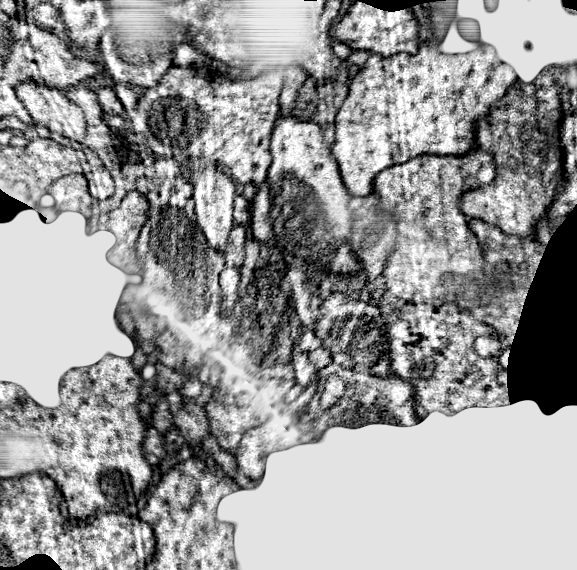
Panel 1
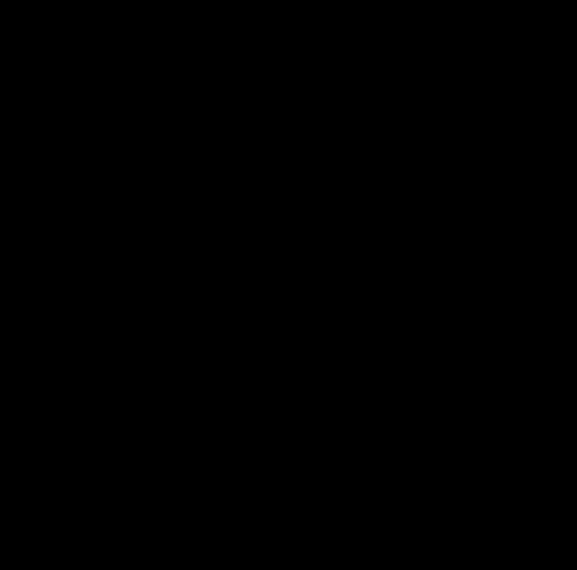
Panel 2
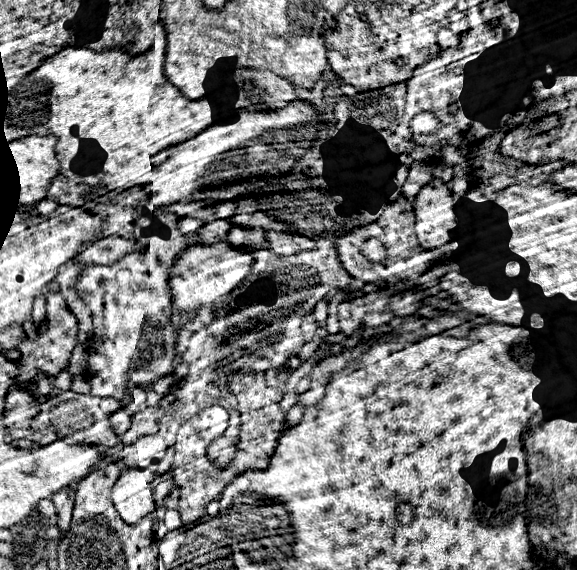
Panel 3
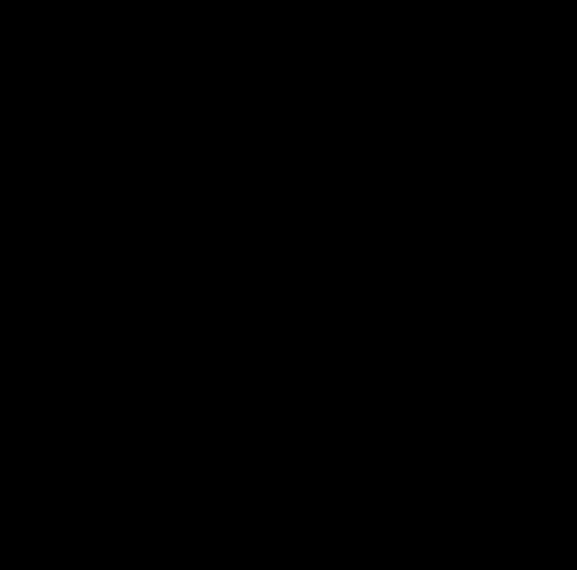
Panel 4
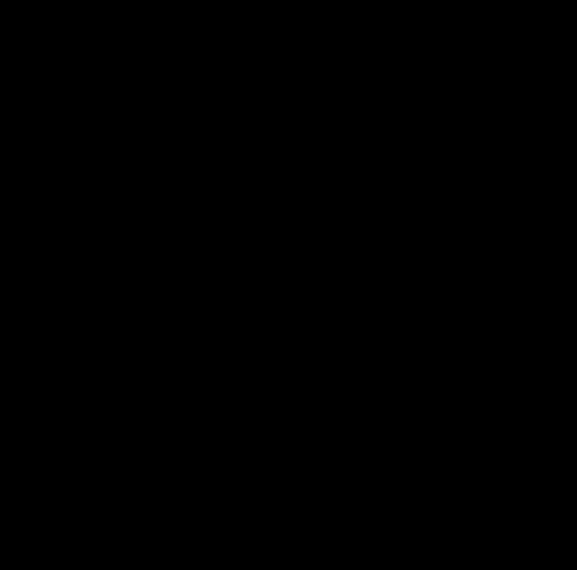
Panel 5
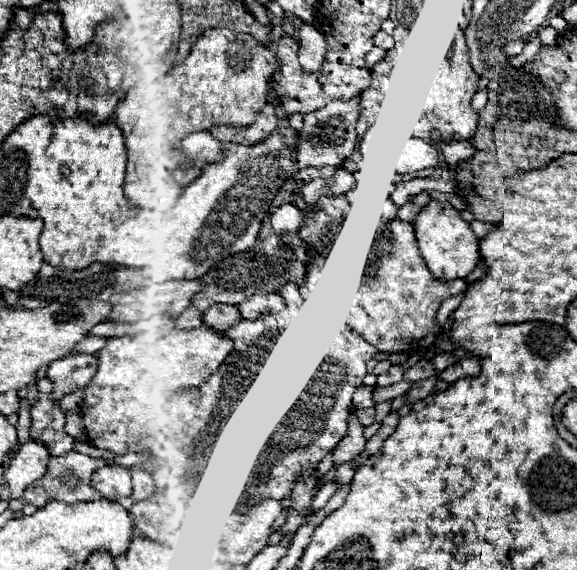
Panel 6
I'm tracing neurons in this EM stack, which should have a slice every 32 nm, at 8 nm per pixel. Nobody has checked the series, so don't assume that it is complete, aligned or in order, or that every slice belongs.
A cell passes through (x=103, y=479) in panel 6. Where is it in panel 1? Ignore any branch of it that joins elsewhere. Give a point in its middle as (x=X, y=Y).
(x=128, y=97)

